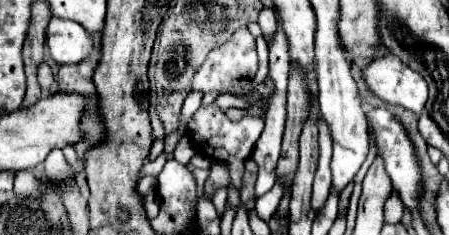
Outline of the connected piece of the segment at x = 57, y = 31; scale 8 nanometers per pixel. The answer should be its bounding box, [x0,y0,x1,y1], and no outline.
[47,18,93,64]

